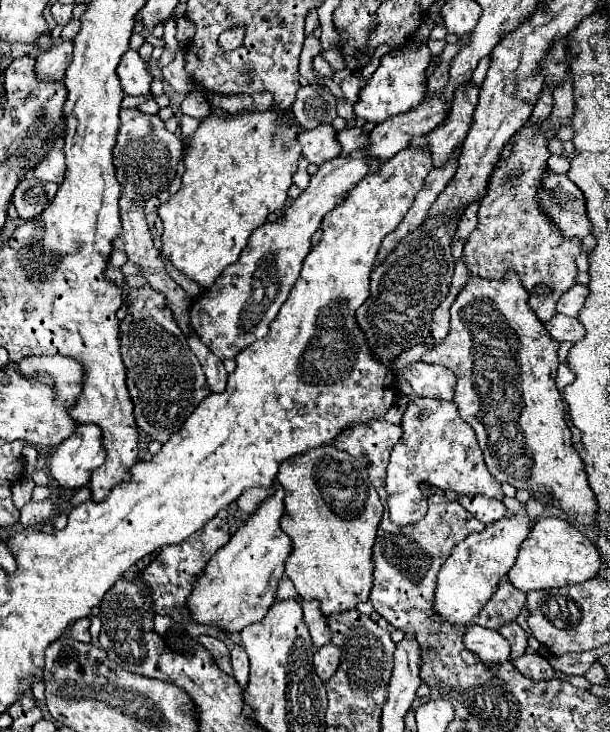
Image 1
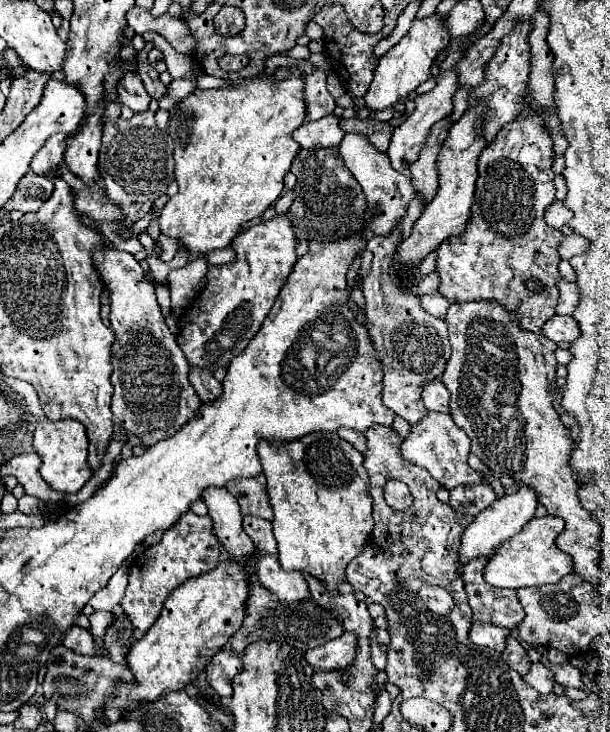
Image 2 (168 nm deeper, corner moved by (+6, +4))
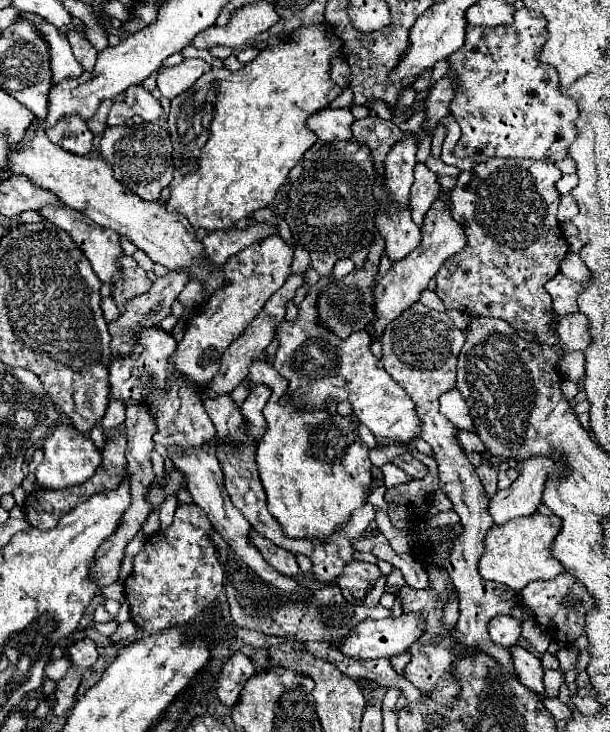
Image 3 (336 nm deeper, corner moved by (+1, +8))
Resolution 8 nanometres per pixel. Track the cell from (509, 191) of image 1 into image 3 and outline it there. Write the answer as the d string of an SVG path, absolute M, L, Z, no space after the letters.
M489 159L479 163L471 171L461 171L457 185L451 191L451 215L463 227L467 245L461 253L449 257L437 273L437 295L447 309L457 309L469 317L495 317L503 319L513 329L533 333L543 343L555 343L557 335L549 333L553 319L551 297L545 291L545 283L559 273L559 265L565 259L569 245L559 229L557 207L561 195L557 181L561 171L551 161L523 161L523 159Z

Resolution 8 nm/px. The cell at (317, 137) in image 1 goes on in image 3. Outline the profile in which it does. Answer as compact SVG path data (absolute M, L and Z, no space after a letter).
M325 107L325 109L317 111L315 115L311 115L307 125L321 141L333 141L333 139L353 137L351 135L353 121L355 121L355 117L351 115L349 109Z

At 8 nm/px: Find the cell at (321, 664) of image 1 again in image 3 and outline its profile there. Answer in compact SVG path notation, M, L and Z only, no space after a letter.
M403 613L401 617L387 617L387 619L365 619L357 623L355 631L345 637L341 651L353 659L391 659L395 655L405 653L421 635L425 633L425 615L423 613Z

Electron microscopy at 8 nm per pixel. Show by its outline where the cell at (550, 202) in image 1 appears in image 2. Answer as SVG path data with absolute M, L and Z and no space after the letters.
M554 201L546 211L544 211L544 219L548 225L560 229L564 225L568 225L568 221L572 219L572 211L564 205L564 201Z

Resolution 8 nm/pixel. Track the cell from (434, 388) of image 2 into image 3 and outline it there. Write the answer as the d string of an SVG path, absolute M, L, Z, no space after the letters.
M449 391L441 395L441 413L457 427L463 431L475 431L473 429L473 421L469 415L469 407L465 403L465 399L461 397L459 391Z

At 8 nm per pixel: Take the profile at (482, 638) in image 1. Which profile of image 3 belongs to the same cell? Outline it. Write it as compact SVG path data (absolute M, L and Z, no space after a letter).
M497 615L489 623L491 641L503 647L513 647L521 635L521 621L511 615Z

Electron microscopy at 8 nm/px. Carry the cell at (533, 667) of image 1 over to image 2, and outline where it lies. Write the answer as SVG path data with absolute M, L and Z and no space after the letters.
M532 663L528 673L524 675L524 681L534 687L538 693L546 695L552 693L552 685L554 685L554 673L550 669L546 669L542 663Z

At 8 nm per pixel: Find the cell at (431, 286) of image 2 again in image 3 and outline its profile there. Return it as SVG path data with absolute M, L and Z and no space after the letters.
M425 289L423 293L421 293L421 299L419 299L425 307L429 307L429 309L435 309L435 311L441 311L441 313L445 313L447 311L447 307L443 305L443 301L437 297L437 293L435 291L429 291L429 289Z

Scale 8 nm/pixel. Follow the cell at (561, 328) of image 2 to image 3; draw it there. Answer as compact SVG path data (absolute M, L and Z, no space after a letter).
M575 313L573 317L563 317L559 321L559 345L563 351L585 351L591 345L589 321L583 313Z

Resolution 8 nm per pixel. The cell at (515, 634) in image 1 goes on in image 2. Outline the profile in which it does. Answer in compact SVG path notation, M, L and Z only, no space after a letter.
M512 635L506 639L506 649L504 649L504 653L502 653L502 659L504 659L504 663L508 663L514 671L518 671L520 675L524 675L524 673L528 671L530 659L528 659L524 647L520 645L520 641L518 641L516 637L512 637Z

